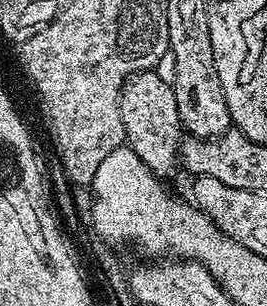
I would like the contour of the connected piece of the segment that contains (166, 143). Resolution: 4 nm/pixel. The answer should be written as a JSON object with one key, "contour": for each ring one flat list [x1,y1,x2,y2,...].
{"contour":[[154,69,138,71,128,79,119,98,121,125,125,125,125,143,153,174,164,181,180,166,181,126,177,99,171,85,161,81]]}

